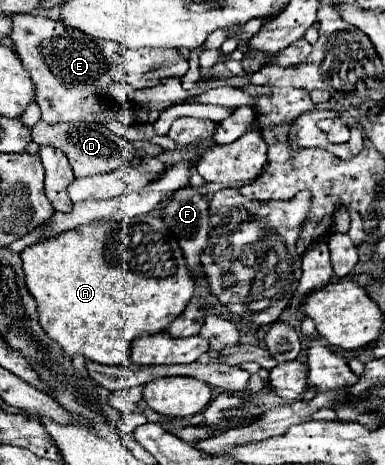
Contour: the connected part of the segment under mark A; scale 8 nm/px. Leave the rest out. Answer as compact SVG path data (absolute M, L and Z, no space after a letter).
M160 213L66 231L56 239L26 247L22 263L28 291L38 303L42 329L70 357L84 355L102 365L122 365L130 361L132 345L132 361L138 365L173 365L192 363L208 351L208 341L198 335L176 339L160 331L186 309L196 289L180 243Z

